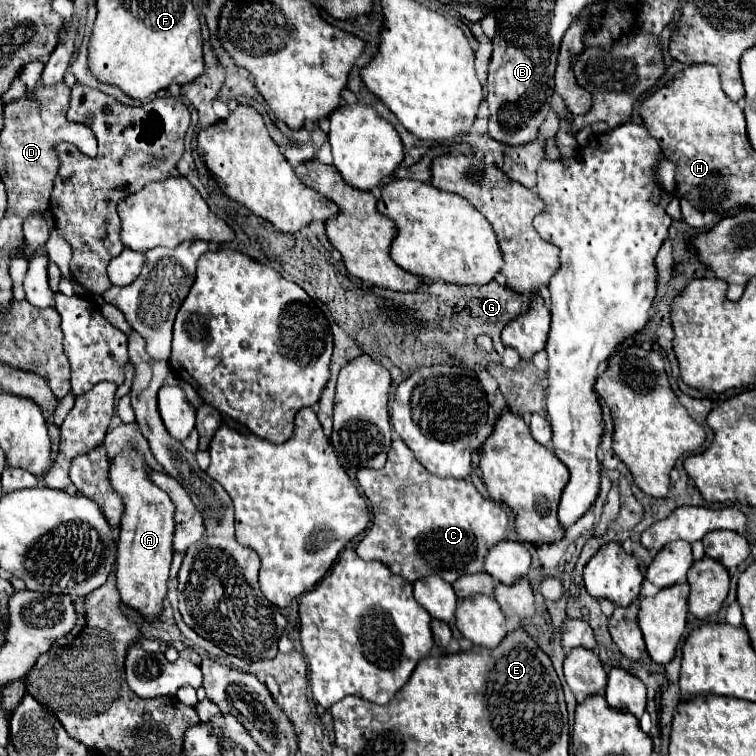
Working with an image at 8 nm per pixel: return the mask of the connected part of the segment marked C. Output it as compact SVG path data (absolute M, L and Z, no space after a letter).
M401 439L393 441L383 469L359 469L357 481L373 505L373 527L359 543L357 555L365 561L385 563L391 573L401 575L411 583L429 575L439 575L447 583L455 583L461 575L481 573L485 553L507 539L509 517L501 505L485 499L471 481L441 479L437 475L429 475L429 471L421 467L411 449Z

